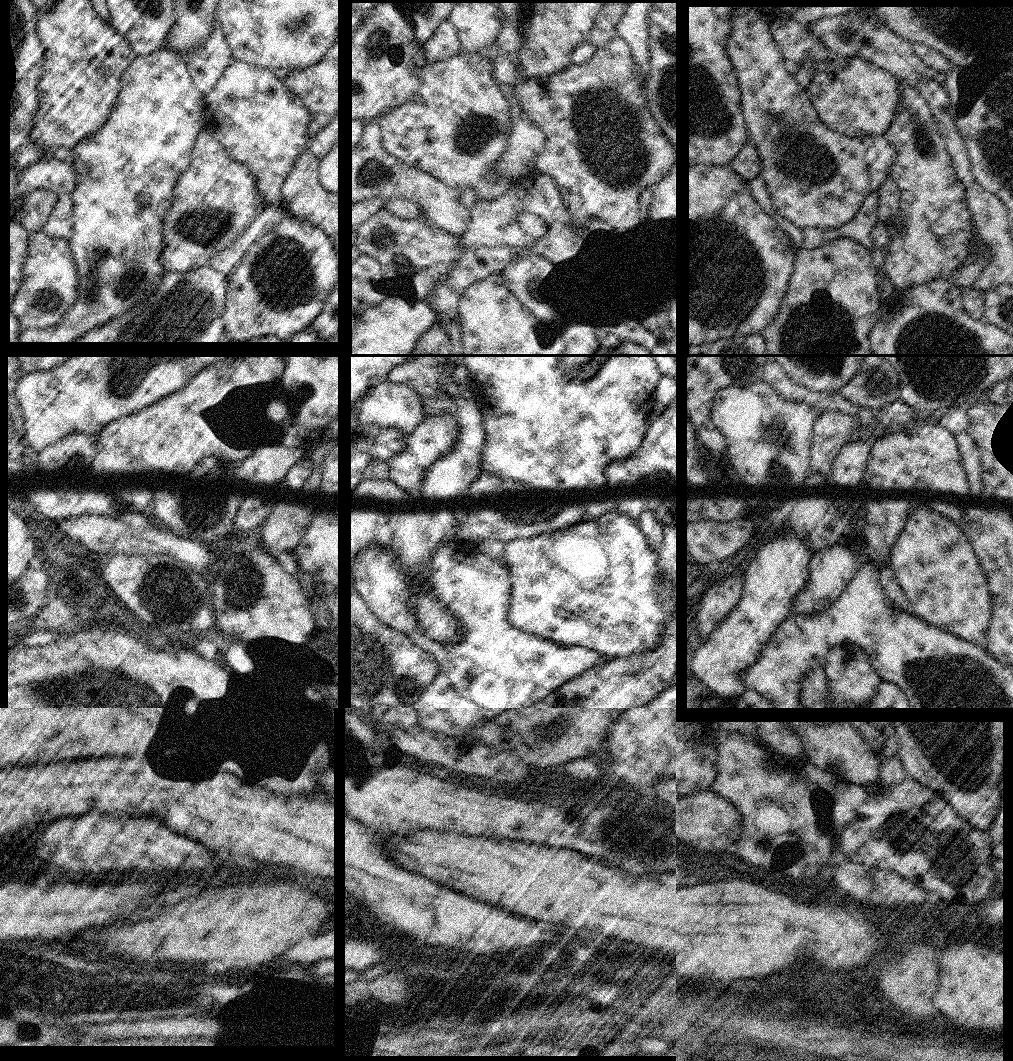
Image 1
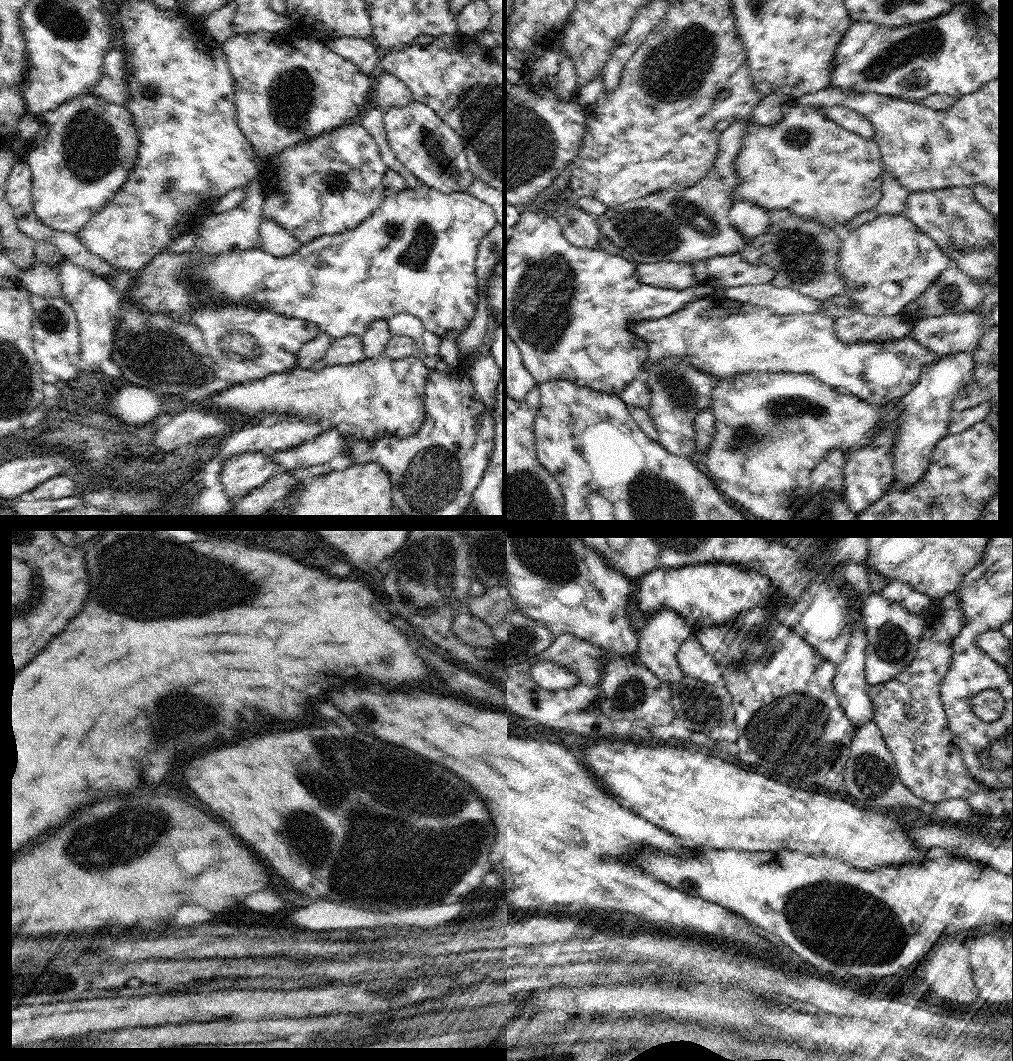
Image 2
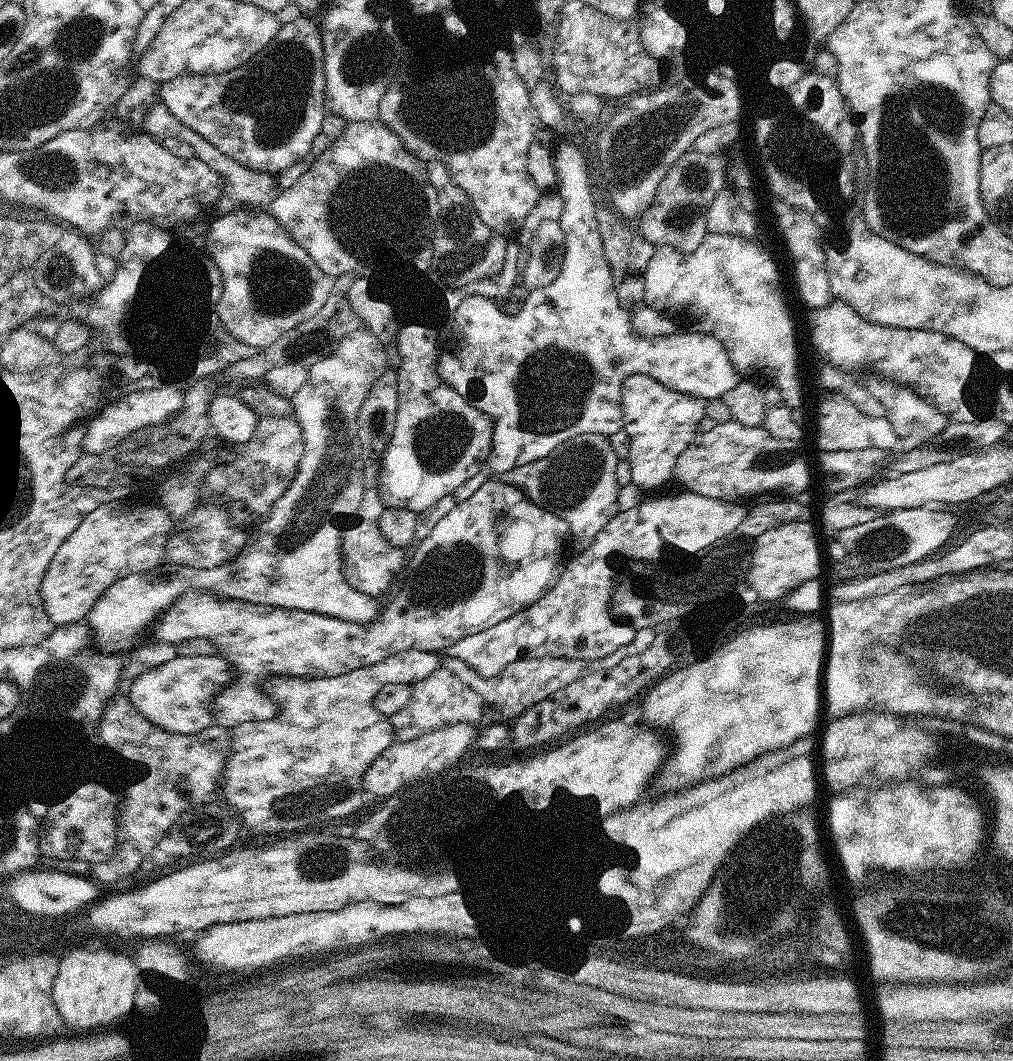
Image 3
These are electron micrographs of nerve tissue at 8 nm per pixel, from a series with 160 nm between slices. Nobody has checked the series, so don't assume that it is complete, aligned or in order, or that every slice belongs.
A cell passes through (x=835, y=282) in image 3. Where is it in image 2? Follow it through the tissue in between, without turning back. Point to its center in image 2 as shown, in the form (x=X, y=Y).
(x=44, y=280)

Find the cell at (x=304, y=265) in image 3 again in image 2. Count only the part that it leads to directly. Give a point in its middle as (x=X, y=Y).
(x=890, y=263)

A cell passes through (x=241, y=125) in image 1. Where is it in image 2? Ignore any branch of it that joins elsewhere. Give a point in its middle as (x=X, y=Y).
(x=324, y=3)

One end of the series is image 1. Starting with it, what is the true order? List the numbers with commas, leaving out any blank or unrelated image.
1, 3, 2

